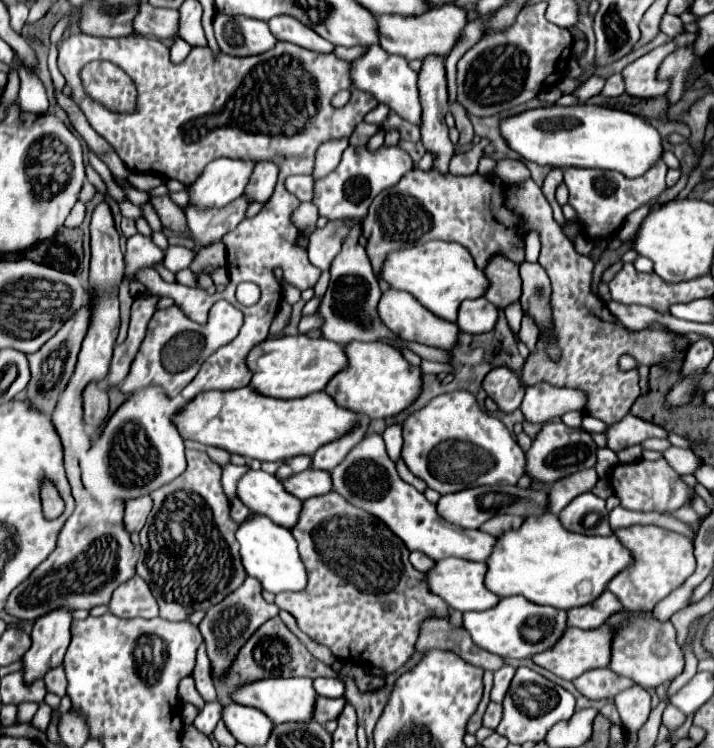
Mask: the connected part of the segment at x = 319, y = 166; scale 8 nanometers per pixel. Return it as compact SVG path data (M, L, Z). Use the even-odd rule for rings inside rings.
M339 138L339 140L327 140L319 146L317 154L315 154L315 168L313 168L313 176L327 176L327 172L333 172L341 160L343 150L349 146L347 138Z

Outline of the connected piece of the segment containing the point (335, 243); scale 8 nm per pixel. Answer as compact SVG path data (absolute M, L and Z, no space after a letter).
M327 224L309 236L309 262L321 270L329 270L331 260L339 254L343 242L343 228L339 224Z

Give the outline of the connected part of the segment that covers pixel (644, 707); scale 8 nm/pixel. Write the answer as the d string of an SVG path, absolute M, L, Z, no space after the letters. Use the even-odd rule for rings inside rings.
M635 685L615 696L615 706L625 730L635 732L648 720L652 710L651 696L646 689Z

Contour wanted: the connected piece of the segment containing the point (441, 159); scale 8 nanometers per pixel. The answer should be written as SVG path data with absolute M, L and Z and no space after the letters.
M425 56L423 66L419 70L417 78L417 88L419 88L419 98L423 106L423 122L421 122L421 140L425 148L433 154L437 154L435 168L441 172L447 172L447 164L451 156L455 154L455 146L451 144L447 136L447 124L445 124L445 114L449 110L449 100L447 100L447 80L445 80L445 60L443 56Z

